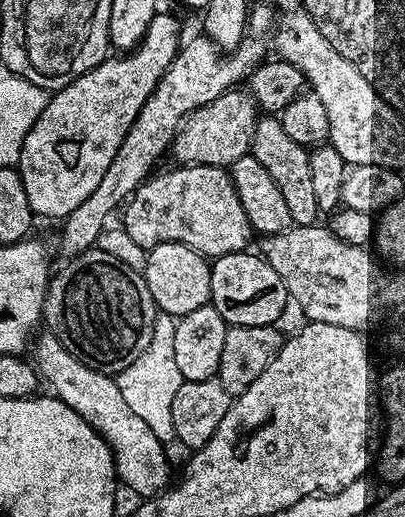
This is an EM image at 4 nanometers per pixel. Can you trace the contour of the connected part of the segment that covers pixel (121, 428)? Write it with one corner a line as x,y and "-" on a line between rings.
48,332
42,333
36,339
36,346
35,369
38,375
44,381
46,378
53,385
52,393
60,398
63,404
79,412
79,416
83,416
83,420
87,420
87,424
91,424
91,428
95,428
97,435
109,445
118,479
124,485
126,482
135,493
141,494
140,496
160,494
166,489
171,482
169,462
165,459
166,443
161,442
158,436
151,432
142,417
131,412
119,392
116,377
99,372
95,368
87,368
83,360
71,356
71,352
63,348
61,341

